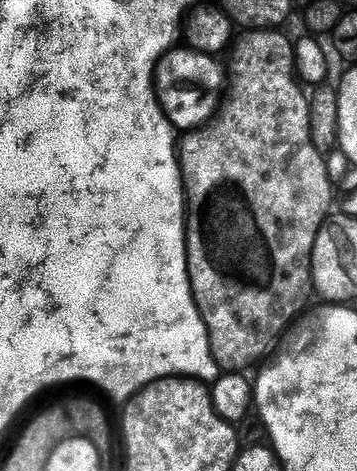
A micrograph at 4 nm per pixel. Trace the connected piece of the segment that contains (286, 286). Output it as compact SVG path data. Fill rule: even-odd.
M282 30L265 32L247 31L246 36L233 45L228 59L228 99L218 109L218 115L209 124L187 132L181 137L178 164L182 167L182 185L186 191L186 261L190 285L196 306L204 318L204 326L210 339L210 353L219 369L226 374L242 374L266 351L279 343L280 337L307 311L306 303L314 292L314 279L310 273L310 259L322 225L331 215L330 203L334 200L334 188L330 185L330 172L326 169L327 157L313 145L310 129L310 101L302 93L303 85L295 73L295 41L289 40Z

